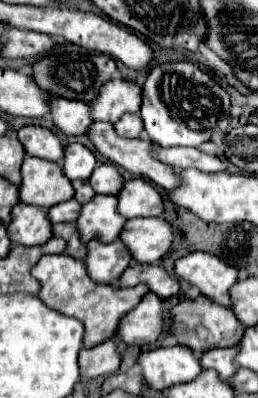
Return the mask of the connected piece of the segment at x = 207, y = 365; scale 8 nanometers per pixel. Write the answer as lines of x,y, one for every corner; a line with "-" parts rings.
231,347
231,349
211,349
207,353
201,355
199,363
201,363
201,369
215,369
219,379
223,381
229,381
233,377
233,373
237,371
233,359
237,355
239,347

